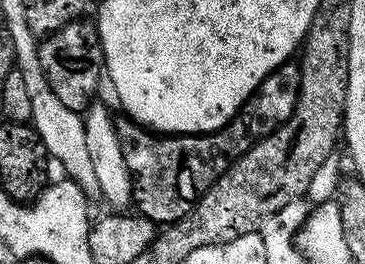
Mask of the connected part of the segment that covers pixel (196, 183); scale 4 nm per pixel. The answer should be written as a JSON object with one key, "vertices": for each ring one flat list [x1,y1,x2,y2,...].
{"vertices":[[287,61,280,63,275,71,260,81,254,92,246,97,246,102,239,106,234,118,221,129,207,131,201,135,168,135,155,133,135,123,129,117,118,117,114,120,116,133,120,137,120,149,124,153,124,161,128,165,132,203,139,216,151,219,155,225,169,225,186,217,194,206,204,197,205,191,212,186,218,177,237,158,240,158,255,142,270,135,288,117,292,117,292,109,296,109,296,97,300,89,300,69,298,63]]}

